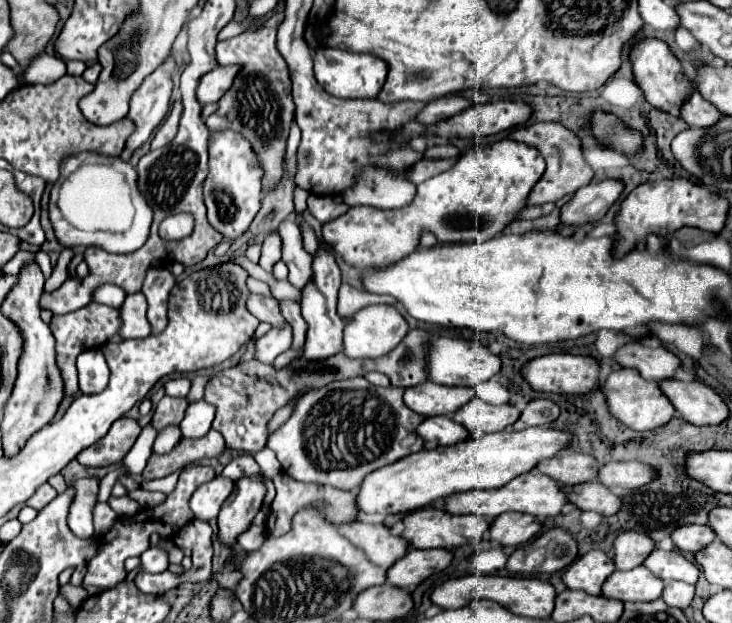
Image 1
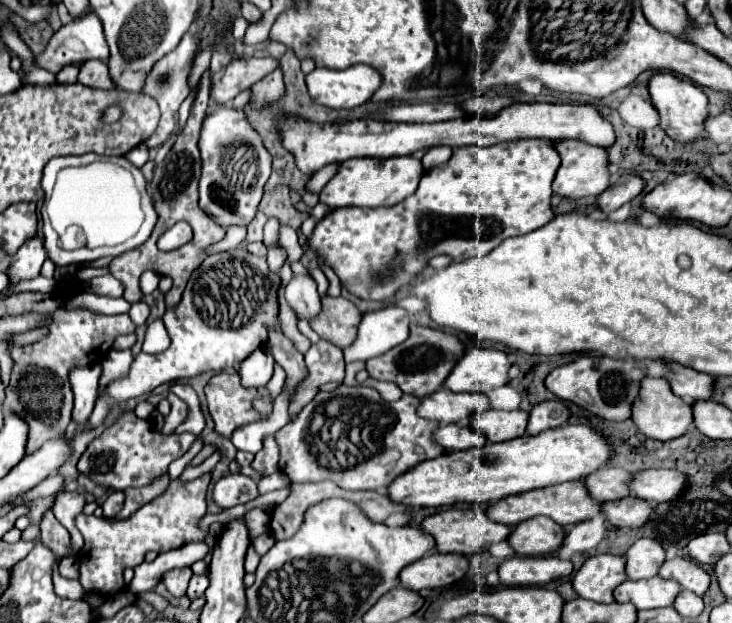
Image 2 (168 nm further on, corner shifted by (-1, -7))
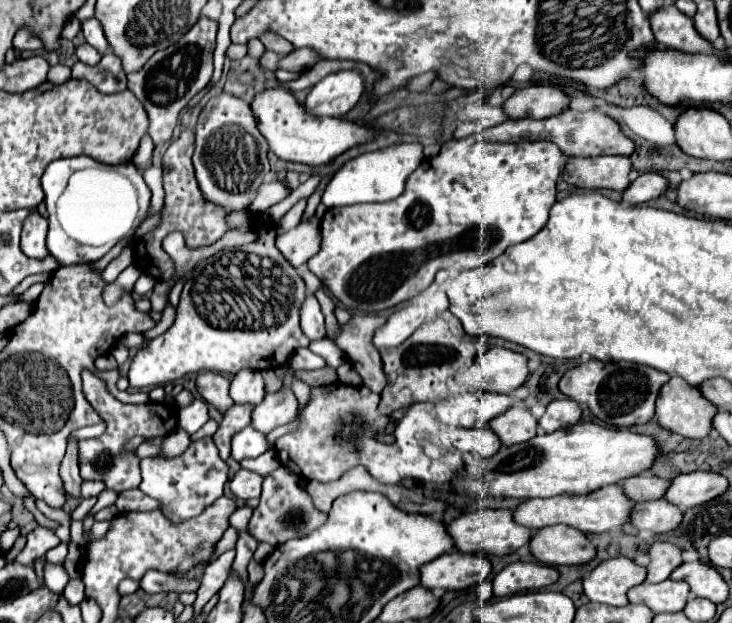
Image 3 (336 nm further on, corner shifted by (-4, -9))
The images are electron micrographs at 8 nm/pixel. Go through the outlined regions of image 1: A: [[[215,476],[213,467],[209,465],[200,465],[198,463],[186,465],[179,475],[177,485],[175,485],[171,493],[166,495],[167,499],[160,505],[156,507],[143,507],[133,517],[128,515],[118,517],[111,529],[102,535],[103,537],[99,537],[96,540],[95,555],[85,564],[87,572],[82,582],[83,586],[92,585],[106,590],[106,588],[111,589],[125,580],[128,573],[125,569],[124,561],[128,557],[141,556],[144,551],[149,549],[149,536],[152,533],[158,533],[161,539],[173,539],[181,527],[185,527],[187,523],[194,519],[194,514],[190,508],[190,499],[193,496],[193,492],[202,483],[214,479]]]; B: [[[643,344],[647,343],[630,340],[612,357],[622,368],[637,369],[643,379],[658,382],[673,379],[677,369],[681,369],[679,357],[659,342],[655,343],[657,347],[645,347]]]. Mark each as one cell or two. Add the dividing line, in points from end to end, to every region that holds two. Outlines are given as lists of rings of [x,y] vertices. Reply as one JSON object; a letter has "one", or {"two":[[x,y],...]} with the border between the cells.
{"A":"one","B":"one"}

